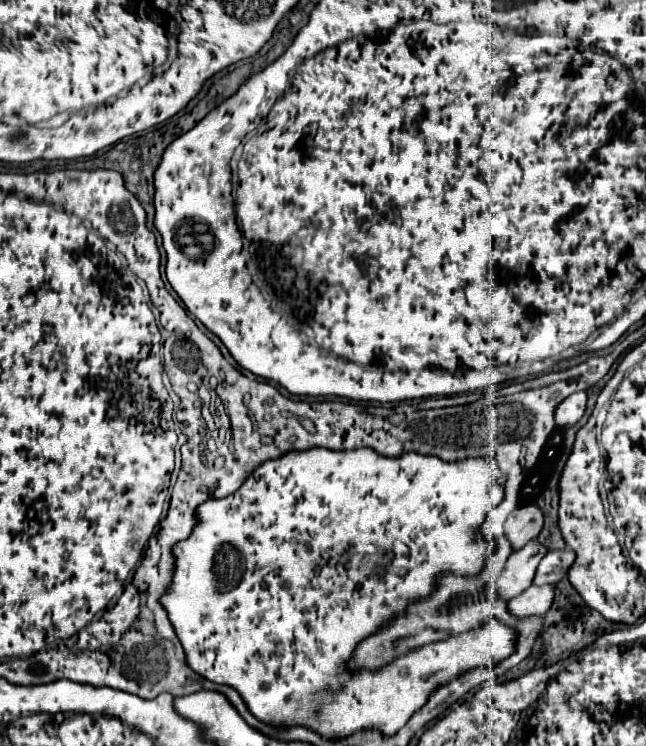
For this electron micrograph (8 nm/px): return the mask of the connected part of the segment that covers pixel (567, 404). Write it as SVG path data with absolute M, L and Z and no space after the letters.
M573 393L567 399L563 399L563 403L559 403L559 407L555 409L555 423L557 427L571 427L575 425L583 413L585 413L585 403L587 403L587 393Z

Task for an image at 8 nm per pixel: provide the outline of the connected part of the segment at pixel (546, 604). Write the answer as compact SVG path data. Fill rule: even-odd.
M529 587L519 597L507 601L507 609L515 617L533 617L545 615L553 603L553 587Z

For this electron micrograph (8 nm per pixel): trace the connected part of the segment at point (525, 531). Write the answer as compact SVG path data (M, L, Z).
M525 505L515 509L505 519L505 535L511 543L513 553L519 551L523 545L533 541L543 527L543 513L537 505Z

